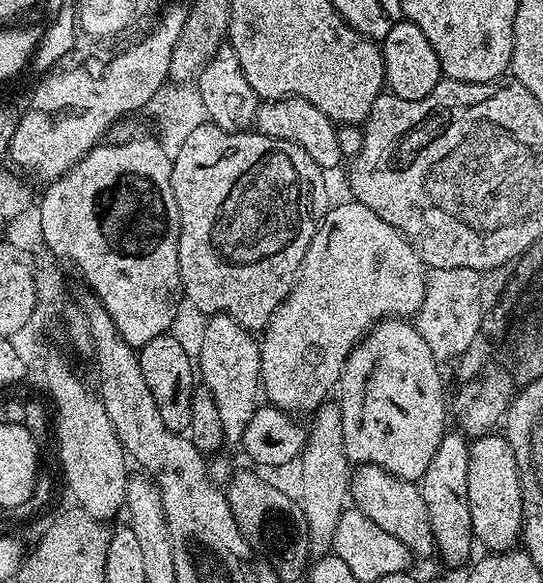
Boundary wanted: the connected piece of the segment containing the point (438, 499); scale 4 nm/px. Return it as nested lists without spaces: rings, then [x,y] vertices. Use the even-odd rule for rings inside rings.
[[[446,431],[444,438],[439,442],[439,450],[435,450],[435,458],[431,458],[431,466],[427,466],[425,475],[419,481],[421,497],[427,506],[427,514],[433,531],[433,543],[436,555],[442,556],[449,564],[470,563],[469,555],[473,552],[475,537],[471,526],[471,506],[467,502],[467,466],[469,465],[470,441],[460,431]]]

